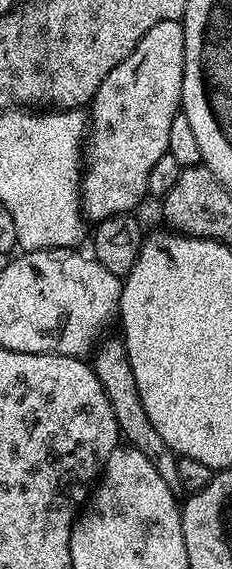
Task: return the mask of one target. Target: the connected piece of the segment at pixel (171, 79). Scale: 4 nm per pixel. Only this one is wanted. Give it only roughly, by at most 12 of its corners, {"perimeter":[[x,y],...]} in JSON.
{"perimeter":[[157,22],[89,105],[81,207],[134,213],[183,103],[185,34]]}

